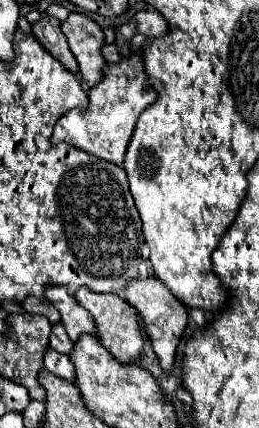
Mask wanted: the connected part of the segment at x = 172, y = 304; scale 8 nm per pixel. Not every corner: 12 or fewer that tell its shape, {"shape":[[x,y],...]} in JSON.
{"shape":[[158,278],[132,280],[124,298],[166,372],[188,322]]}

